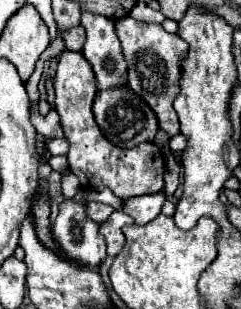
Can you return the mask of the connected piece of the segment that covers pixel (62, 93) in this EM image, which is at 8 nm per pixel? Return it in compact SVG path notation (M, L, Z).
M64 51L58 63L56 79L56 111L60 115L60 123L64 127L64 135L70 141L68 163L70 171L80 179L84 189L92 187L108 187L116 197L128 199L146 193L160 193L164 189L164 165L162 151L154 143L140 143L132 149L120 149L106 141L100 133L90 105L96 95L96 75L92 73L92 65L80 51Z

